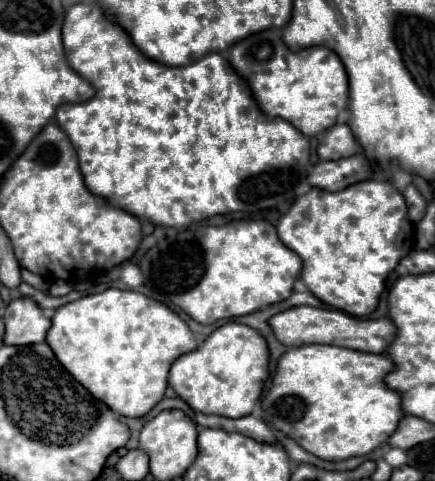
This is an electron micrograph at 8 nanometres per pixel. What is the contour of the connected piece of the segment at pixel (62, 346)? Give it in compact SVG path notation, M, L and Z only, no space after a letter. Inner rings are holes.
M106 289L102 293L86 295L56 309L46 343L54 349L58 361L62 361L62 365L66 365L66 369L70 369L70 373L74 373L98 401L110 405L110 409L122 417L144 417L150 413L150 409L164 399L170 365L180 355L198 347L194 333L176 311L144 293L122 289Z

